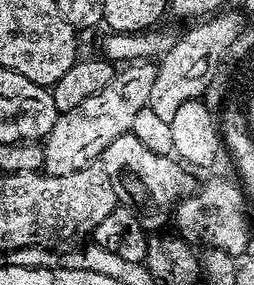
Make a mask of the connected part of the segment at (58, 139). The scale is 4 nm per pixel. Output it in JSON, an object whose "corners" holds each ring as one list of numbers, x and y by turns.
{"corners":[[131,62,124,68,127,68,124,72,123,69,116,71,113,82,105,86,105,90,93,94,93,98,85,98,81,106,59,115,43,147,43,168,48,176,73,174,87,164,96,163,115,138,130,133,137,110,150,105,156,65]]}

